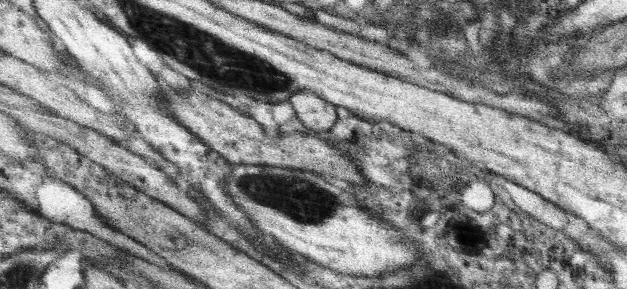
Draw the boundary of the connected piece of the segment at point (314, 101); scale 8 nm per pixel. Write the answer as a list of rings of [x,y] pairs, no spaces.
[[[311,90],[297,92],[288,100],[296,117],[311,131],[327,131],[338,121],[338,107]]]

